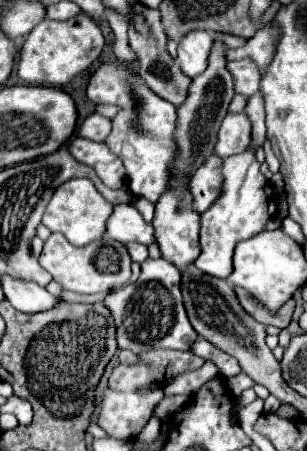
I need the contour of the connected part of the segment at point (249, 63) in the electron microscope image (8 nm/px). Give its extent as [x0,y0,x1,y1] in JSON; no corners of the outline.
[227,58,259,96]

